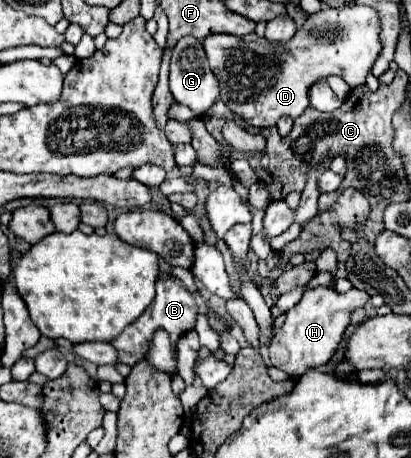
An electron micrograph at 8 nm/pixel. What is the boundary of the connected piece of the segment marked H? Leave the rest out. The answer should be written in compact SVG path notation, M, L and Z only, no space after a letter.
M315 287L305 291L303 299L285 313L283 327L269 341L269 359L271 365L285 371L291 379L299 379L307 369L327 365L335 355L345 329L349 327L351 311L363 307L369 301L369 293L351 289L341 295L331 287Z

